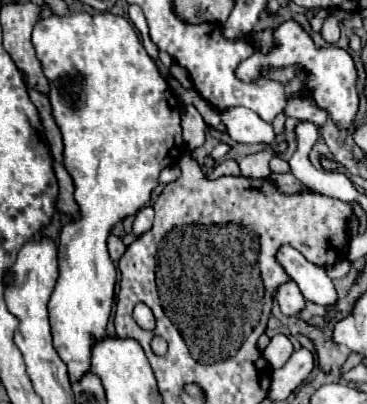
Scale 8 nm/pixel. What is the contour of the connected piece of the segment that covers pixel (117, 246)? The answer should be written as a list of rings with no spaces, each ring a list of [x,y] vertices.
[[[109,234],[109,238],[107,238],[107,248],[109,248],[111,260],[119,260],[119,258],[123,256],[123,252],[125,252],[125,244],[123,244],[115,234]]]

